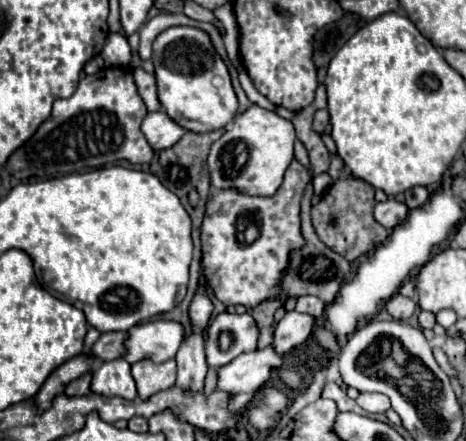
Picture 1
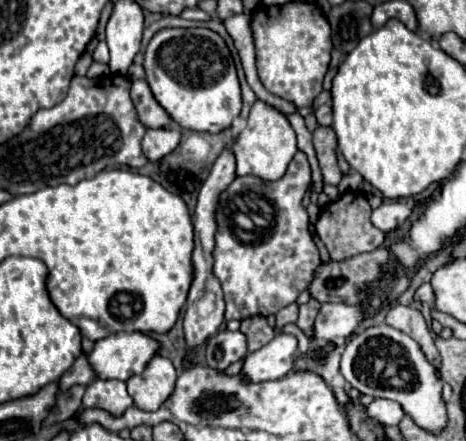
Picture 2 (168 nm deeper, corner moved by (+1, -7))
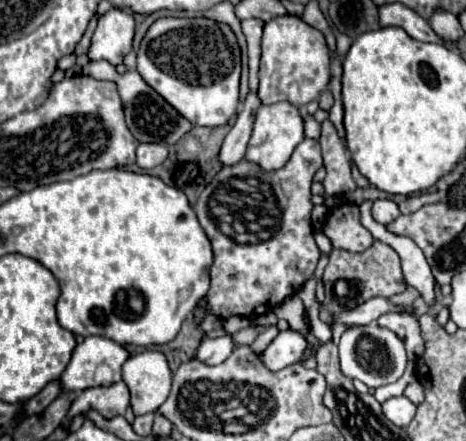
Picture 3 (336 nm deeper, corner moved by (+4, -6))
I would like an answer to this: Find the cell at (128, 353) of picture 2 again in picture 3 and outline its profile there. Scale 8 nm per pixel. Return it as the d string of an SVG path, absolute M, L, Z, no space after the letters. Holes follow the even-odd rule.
M86 337L78 343L72 351L70 363L60 375L60 389L62 391L84 391L98 385L110 385L120 381L120 367L128 359L128 353L122 345L112 343L112 339L100 337ZM98 369L110 369L108 373L98 373Z

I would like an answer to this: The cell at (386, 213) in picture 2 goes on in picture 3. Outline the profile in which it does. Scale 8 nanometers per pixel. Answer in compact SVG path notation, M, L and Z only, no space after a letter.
M378 199L374 201L371 213L372 217L374 217L378 223L382 223L382 225L392 223L392 221L401 214L401 212L398 211L398 205L390 199Z

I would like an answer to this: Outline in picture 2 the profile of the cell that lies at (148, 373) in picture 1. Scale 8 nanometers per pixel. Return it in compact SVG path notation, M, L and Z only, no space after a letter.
M155 356L147 364L143 374L131 376L127 380L127 390L135 400L135 406L141 410L157 410L167 396L171 396L177 380L177 370L169 358Z

